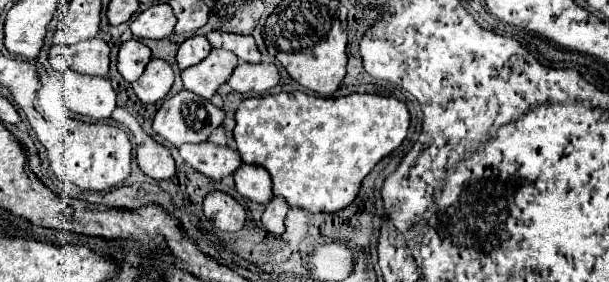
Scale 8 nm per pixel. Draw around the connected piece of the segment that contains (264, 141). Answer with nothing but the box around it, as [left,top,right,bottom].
[234,91,410,213]

